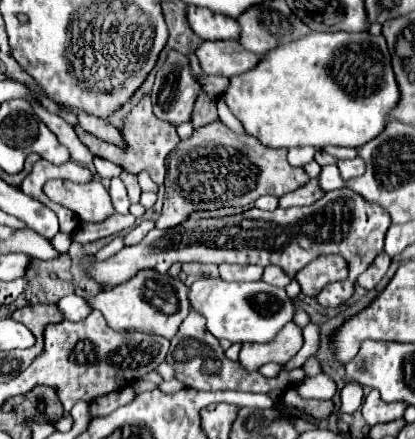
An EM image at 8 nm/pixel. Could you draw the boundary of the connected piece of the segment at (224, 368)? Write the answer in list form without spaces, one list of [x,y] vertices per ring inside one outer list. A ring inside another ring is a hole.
[[[190,306],[190,314],[182,322],[178,334],[170,342],[170,354],[166,356],[166,362],[170,362],[176,368],[176,378],[184,382],[190,388],[196,390],[242,390],[242,392],[270,392],[274,388],[278,390],[288,390],[290,386],[298,384],[304,380],[304,370],[294,368],[294,370],[284,370],[274,376],[266,378],[260,372],[248,372],[240,366],[240,362],[232,362],[224,356],[224,350],[218,344],[218,338],[214,338],[206,330],[206,320]]]

